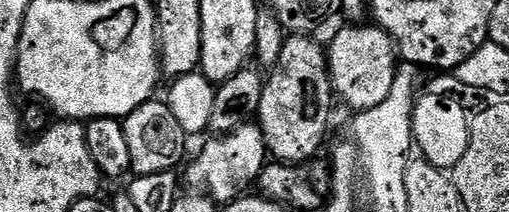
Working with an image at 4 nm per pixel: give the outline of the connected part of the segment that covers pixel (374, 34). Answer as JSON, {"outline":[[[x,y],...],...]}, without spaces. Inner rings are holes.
{"outline":[[[347,24],[344,30],[339,30],[332,40],[327,51],[327,73],[331,76],[332,91],[347,106],[352,106],[352,111],[362,112],[369,108],[377,108],[385,96],[389,96],[389,88],[393,88],[395,71],[397,69],[397,51],[395,41],[386,34],[380,26],[374,24]]]}

